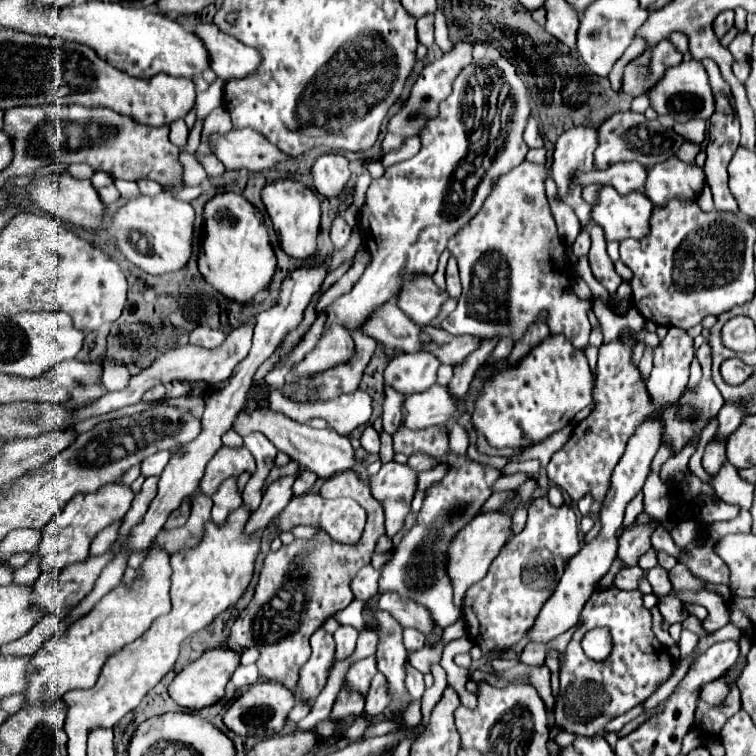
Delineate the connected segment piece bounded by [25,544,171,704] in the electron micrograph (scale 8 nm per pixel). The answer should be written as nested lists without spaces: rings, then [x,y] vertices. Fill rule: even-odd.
[[[153,544],[147,550],[147,558],[139,566],[135,584],[121,582],[117,588],[107,592],[91,608],[91,612],[71,622],[65,634],[59,636],[57,646],[53,646],[51,638],[43,644],[43,648],[39,648],[29,666],[25,702],[35,704],[43,700],[61,700],[61,696],[73,688],[91,688],[111,652],[131,644],[131,640],[137,640],[137,636],[141,636],[157,616],[169,612],[169,576],[169,552],[163,546]]]

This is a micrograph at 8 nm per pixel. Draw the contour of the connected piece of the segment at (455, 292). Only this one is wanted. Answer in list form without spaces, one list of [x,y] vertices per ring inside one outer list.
[[[453,256],[447,262],[447,292],[449,292],[449,298],[455,298],[455,300],[461,296],[459,270],[457,270],[457,260]]]

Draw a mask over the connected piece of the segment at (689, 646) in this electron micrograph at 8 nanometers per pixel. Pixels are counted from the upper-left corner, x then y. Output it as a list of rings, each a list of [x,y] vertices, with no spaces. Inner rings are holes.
[[[683,629],[681,632],[681,638],[679,638],[681,654],[687,654],[687,652],[691,652],[691,650],[695,648],[695,644],[697,644],[697,638],[699,638],[697,634],[693,634],[693,632]]]

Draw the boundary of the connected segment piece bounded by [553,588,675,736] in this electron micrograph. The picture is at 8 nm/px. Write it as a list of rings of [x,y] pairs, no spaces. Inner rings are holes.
[[[595,590],[591,600],[585,604],[581,618],[583,626],[575,630],[563,656],[559,694],[555,696],[553,714],[555,724],[561,730],[577,736],[595,736],[607,722],[639,706],[661,684],[665,684],[675,670],[675,660],[669,654],[669,648],[657,640],[651,612],[643,608],[643,594],[639,590]],[[593,628],[609,628],[613,636],[613,650],[605,662],[591,660],[582,650],[580,642],[585,632]]]

